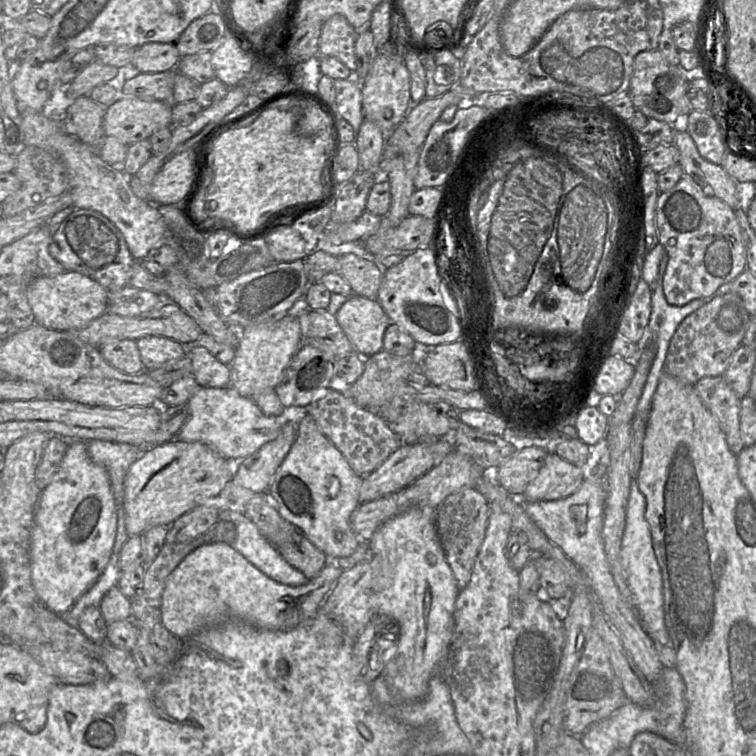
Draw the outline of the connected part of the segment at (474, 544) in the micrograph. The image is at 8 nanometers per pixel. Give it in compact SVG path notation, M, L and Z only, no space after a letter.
M465 488L449 495L435 512L436 530L460 589L470 581L479 549L485 538L490 505L477 488Z

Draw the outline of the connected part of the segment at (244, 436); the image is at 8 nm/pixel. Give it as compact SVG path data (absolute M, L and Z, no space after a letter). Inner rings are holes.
M230 385L223 388L200 386L186 404L188 418L175 438L206 444L231 461L241 461L276 439L286 422L283 413L266 416L252 399L241 396Z

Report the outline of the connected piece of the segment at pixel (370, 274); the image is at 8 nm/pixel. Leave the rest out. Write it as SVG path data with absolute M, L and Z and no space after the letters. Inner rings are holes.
M355 254L342 255L337 263L337 272L352 288L353 294L376 299L383 278L383 269L374 260Z

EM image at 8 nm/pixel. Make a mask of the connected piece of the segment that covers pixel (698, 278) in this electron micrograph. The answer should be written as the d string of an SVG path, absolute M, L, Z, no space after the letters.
M684 172L673 188L659 194L655 215L659 243L668 254L663 280L663 292L668 304L683 306L695 299L713 296L720 286L734 280L747 268L740 226L734 210L721 199L705 195Z

